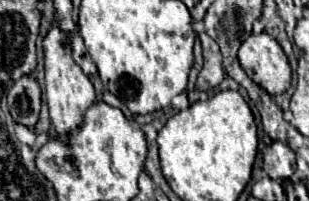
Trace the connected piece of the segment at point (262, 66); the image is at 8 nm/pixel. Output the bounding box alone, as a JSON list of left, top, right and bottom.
[238,34,292,96]

